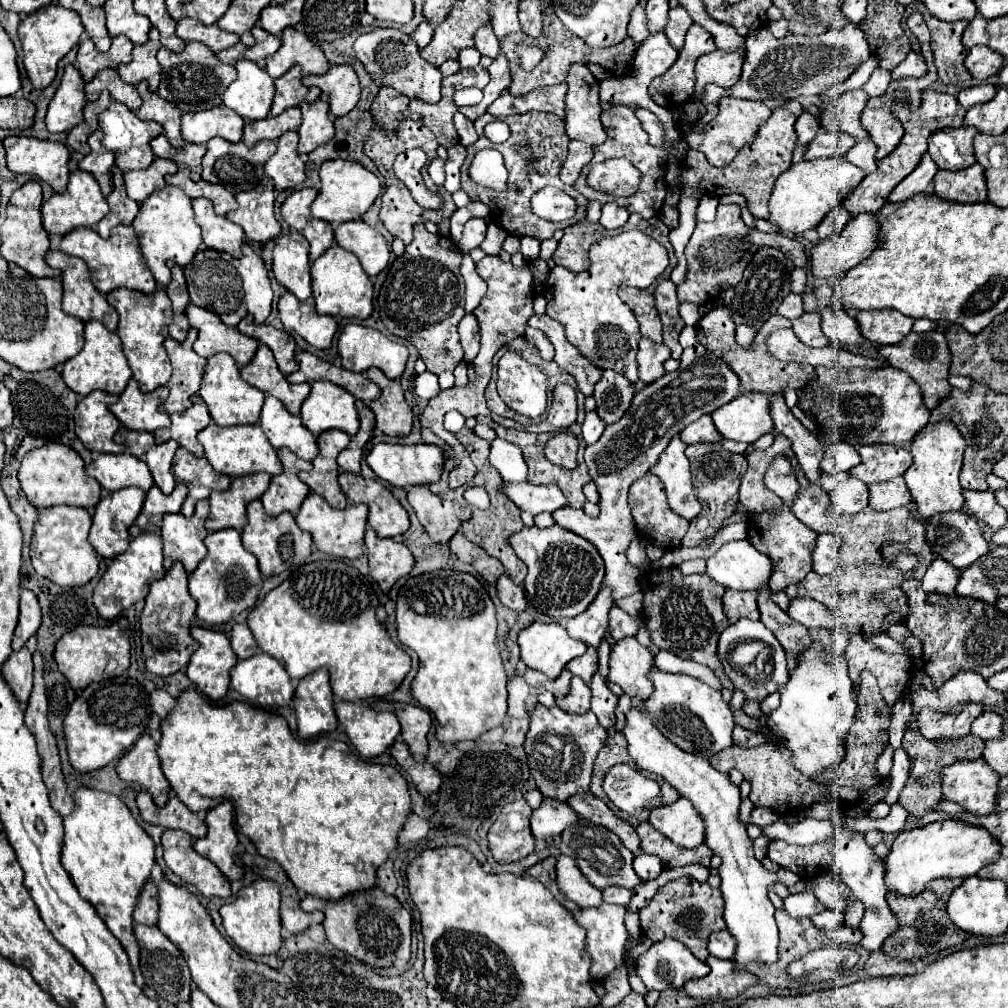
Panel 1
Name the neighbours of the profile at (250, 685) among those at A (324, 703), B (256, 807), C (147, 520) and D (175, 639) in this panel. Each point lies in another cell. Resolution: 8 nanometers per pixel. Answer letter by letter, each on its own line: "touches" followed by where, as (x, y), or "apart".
A: touches (294, 694)
B: touches (258, 707)
C: apart
D: apart

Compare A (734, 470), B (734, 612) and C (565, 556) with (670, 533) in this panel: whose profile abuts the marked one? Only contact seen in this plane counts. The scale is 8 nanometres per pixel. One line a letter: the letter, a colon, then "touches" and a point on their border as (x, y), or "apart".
A: touches (685, 533)
B: apart
C: apart

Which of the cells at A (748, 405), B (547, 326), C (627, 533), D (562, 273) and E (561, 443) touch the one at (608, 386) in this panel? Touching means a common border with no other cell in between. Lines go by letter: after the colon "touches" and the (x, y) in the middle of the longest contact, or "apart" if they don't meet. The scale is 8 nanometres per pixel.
A: apart
B: touches (596, 382)
C: touches (624, 412)
D: touches (620, 373)
E: apart

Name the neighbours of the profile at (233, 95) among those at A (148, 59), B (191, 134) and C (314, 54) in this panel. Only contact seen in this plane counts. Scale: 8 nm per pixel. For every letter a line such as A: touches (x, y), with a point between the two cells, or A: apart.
A: apart
B: touches (235, 112)
C: touches (268, 75)

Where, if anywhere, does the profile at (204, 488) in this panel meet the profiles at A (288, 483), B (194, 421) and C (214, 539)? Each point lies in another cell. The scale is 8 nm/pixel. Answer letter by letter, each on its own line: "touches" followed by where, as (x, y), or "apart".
A: apart
B: touches (191, 452)
C: apart

